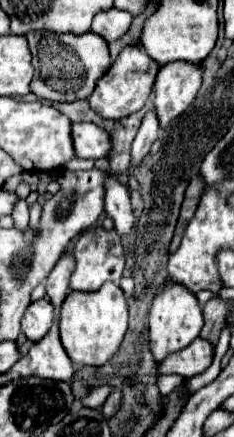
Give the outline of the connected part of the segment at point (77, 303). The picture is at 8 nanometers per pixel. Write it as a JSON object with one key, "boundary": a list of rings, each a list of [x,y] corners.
{"boundary":[[[105,283],[101,289],[91,293],[69,291],[59,311],[61,343],[73,363],[103,365],[117,353],[125,337],[125,331],[127,331],[127,301],[117,283]]]}

